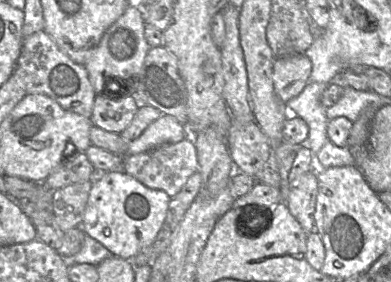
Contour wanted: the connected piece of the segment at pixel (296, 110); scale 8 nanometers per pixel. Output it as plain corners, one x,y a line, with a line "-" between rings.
309,81
299,95
286,102
291,115
302,118
309,127
305,144
316,154
329,140
327,125
329,119
326,108
321,103
321,95
327,84

